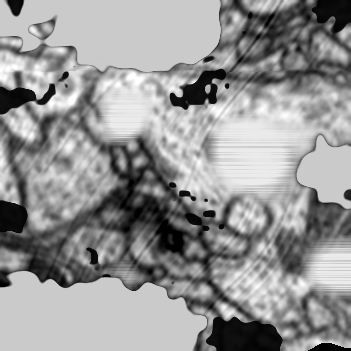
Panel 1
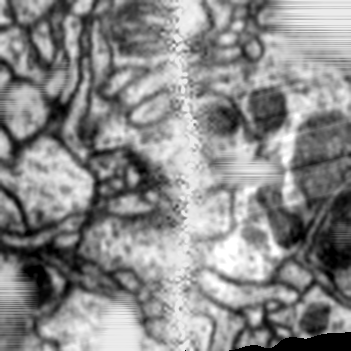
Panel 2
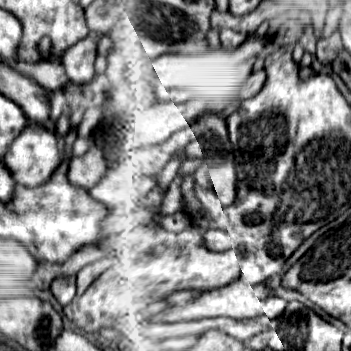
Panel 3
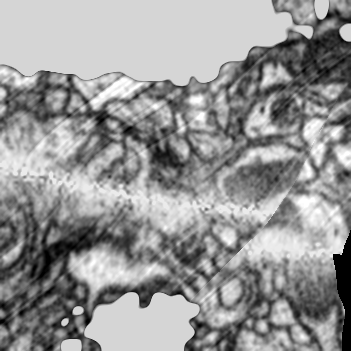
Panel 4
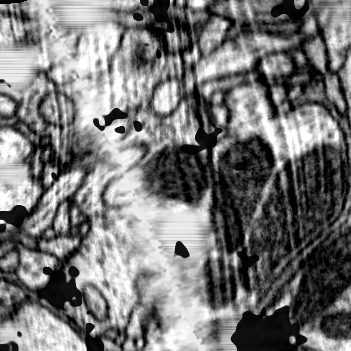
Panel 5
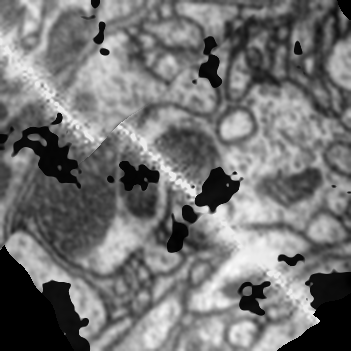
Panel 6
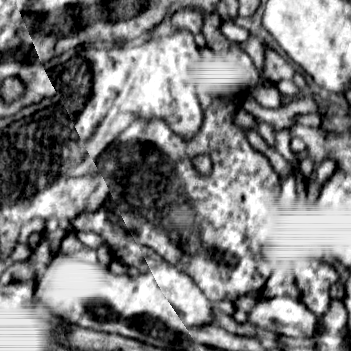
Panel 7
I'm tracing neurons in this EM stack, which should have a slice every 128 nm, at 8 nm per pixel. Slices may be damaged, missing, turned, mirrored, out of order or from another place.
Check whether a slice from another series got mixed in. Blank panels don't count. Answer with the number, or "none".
4

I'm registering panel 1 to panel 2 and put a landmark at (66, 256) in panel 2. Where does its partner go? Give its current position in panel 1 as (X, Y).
(62, 243)

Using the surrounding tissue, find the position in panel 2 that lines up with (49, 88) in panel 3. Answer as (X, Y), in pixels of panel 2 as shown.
(24, 45)

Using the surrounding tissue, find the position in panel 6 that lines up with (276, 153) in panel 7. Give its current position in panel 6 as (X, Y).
(289, 63)

